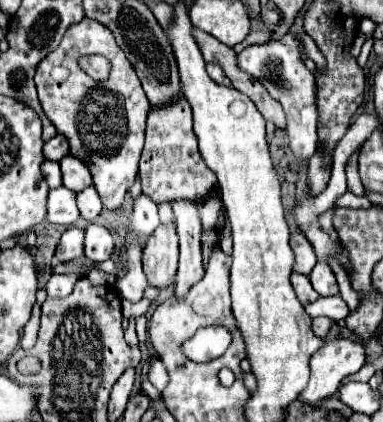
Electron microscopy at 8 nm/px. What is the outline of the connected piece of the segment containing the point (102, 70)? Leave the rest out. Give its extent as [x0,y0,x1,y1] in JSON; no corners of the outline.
[80,56,110,80]

